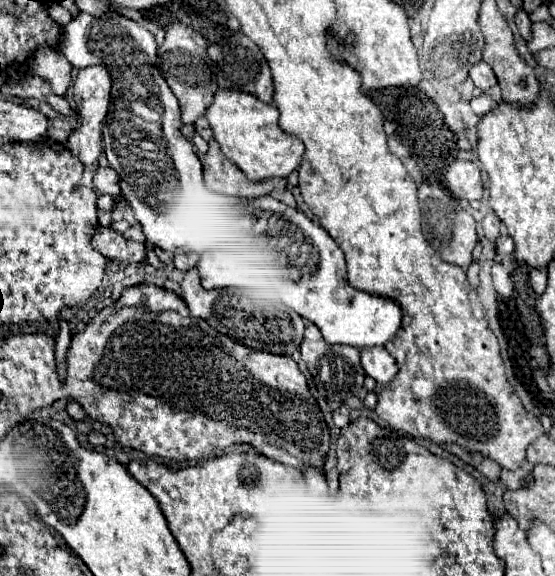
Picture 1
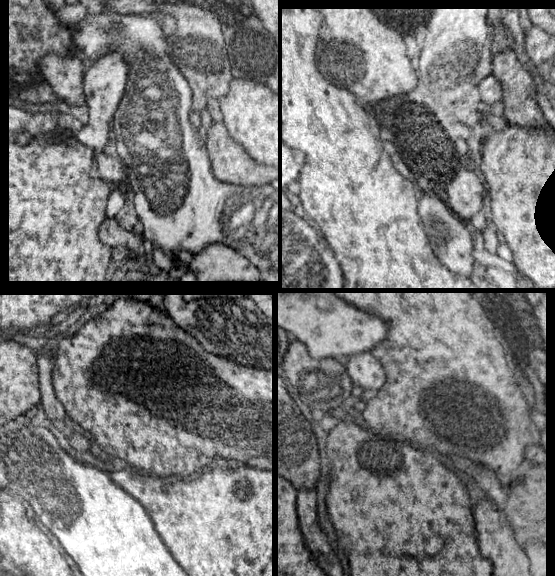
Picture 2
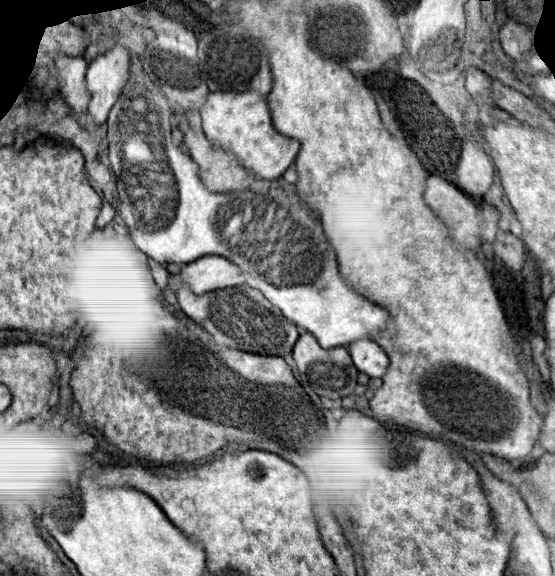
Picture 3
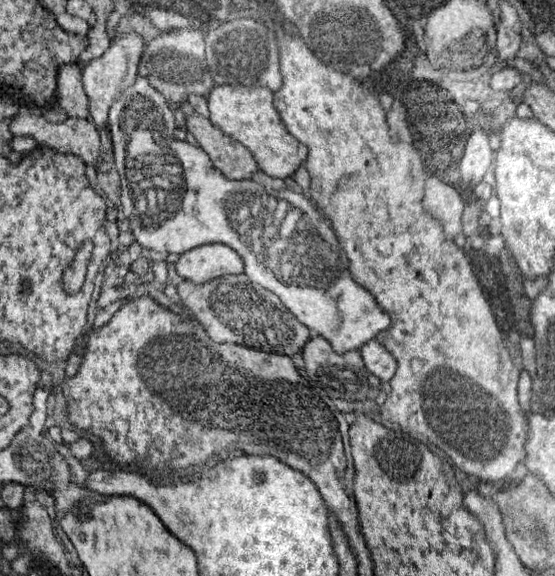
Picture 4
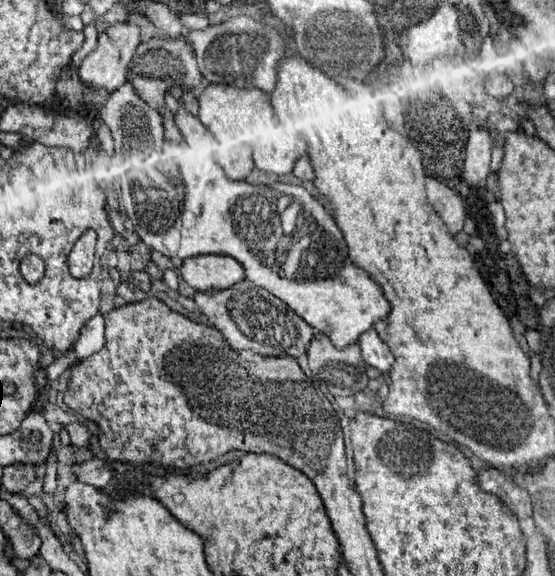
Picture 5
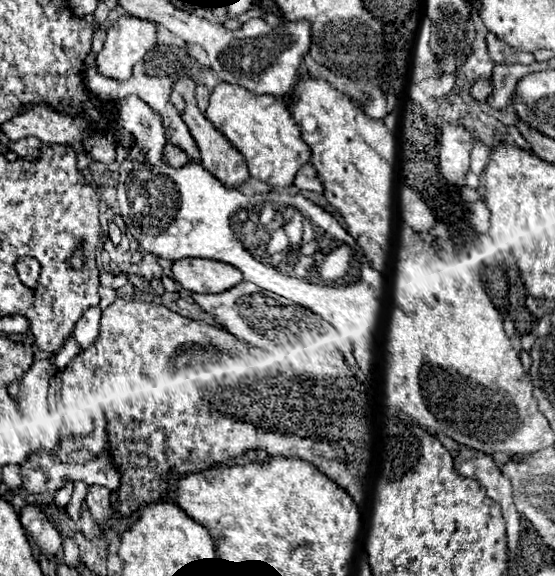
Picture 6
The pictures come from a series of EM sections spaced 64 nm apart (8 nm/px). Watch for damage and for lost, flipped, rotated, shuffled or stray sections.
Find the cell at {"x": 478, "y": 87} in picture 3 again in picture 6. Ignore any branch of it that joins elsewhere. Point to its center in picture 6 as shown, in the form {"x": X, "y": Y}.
{"x": 483, "y": 89}

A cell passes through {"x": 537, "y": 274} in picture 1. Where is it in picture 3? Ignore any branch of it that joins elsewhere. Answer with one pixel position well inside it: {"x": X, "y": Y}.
{"x": 549, "y": 285}

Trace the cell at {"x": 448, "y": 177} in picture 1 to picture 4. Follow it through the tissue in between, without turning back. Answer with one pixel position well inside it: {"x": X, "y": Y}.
{"x": 475, "y": 163}

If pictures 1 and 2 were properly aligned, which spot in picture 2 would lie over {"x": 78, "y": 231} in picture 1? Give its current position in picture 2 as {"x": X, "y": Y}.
{"x": 88, "y": 224}

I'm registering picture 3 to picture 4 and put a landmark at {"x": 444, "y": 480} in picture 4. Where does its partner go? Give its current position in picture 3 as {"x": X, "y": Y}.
{"x": 452, "y": 463}

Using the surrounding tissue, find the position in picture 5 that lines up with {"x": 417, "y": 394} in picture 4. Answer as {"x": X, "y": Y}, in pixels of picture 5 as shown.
{"x": 421, "y": 386}

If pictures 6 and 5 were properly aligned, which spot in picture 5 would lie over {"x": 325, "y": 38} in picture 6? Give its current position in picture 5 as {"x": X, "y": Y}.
{"x": 314, "y": 31}

